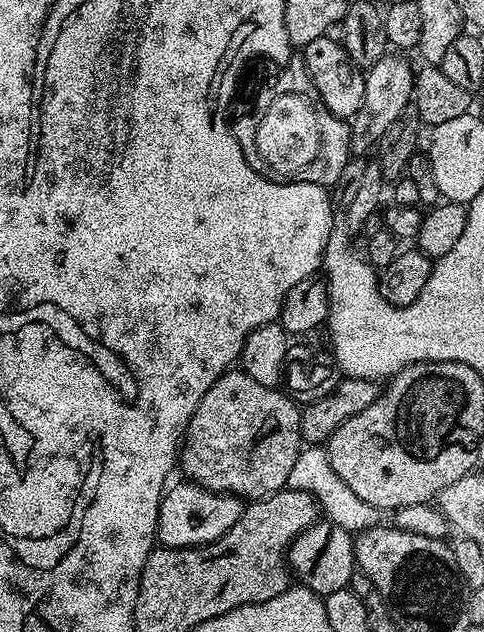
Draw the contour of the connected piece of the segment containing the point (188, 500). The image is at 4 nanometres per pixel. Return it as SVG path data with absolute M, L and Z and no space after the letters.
M183 481L165 494L160 501L156 538L166 547L200 547L204 543L222 537L238 521L245 504L235 495L224 495L221 491L207 491L191 481Z

